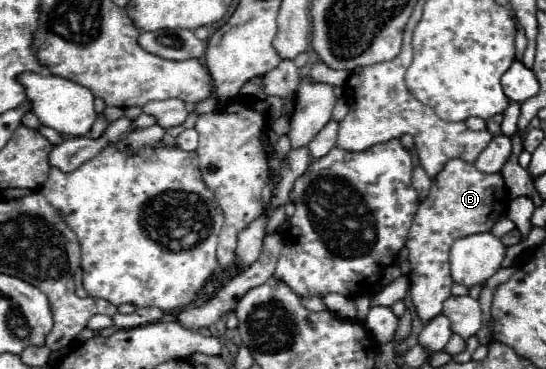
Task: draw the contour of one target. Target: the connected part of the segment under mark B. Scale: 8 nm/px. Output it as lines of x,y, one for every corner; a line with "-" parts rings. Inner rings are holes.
450,160
444,170
432,180
428,198
418,206
412,228
408,232
408,262
410,262
410,296
412,304
424,324
442,312
442,304
450,298
450,246
454,240
490,232
490,228
508,210
508,190
500,174
484,174
464,160

